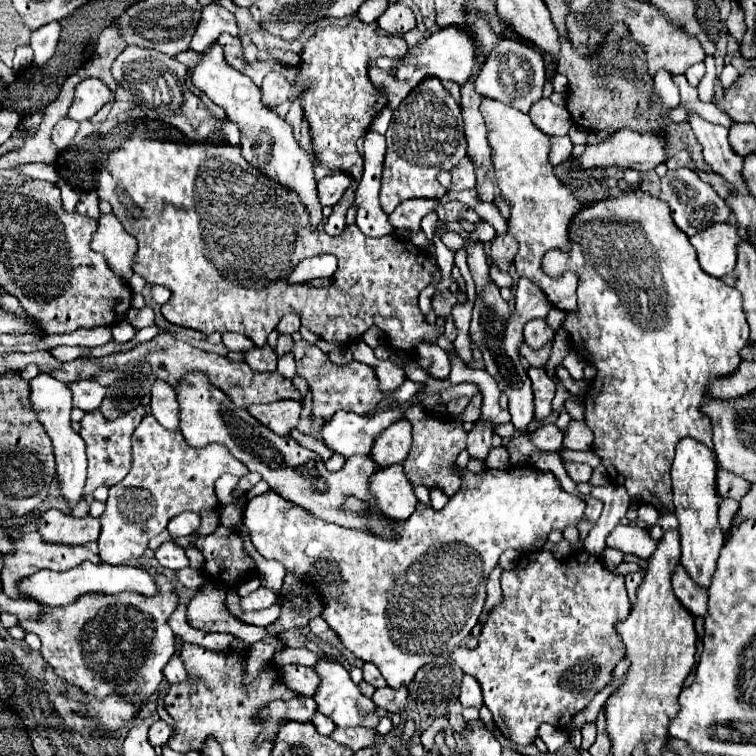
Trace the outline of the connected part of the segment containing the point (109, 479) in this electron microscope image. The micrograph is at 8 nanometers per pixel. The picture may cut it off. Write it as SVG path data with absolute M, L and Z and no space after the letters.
M142 405L134 407L134 411L128 411L126 415L108 421L102 411L90 411L84 415L80 421L80 435L86 443L86 455L88 455L88 477L84 485L84 495L92 495L98 487L112 487L120 483L122 477L128 475L130 471L130 437L142 417L146 415L146 409Z

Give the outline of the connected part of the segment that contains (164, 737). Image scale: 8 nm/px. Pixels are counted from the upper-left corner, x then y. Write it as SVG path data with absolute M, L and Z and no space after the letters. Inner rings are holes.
M162 719L156 721L156 723L150 727L150 733L148 733L152 747L164 745L164 743L170 739L170 735L172 735L172 729L170 729L170 725L168 725L166 721L162 721Z

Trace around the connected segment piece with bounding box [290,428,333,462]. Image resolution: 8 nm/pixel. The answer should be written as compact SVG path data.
M296 428L291 431L290 436L294 438L301 446L318 453L324 462L326 462L333 455L333 452L323 443L313 439L309 435L301 434Z

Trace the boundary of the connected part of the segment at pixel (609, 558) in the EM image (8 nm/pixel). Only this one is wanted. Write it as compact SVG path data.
M606 547L606 551L602 553L602 563L604 563L604 567L606 567L608 571L614 571L614 567L616 567L618 563L622 563L622 557L624 557L622 551L616 551L616 549Z

